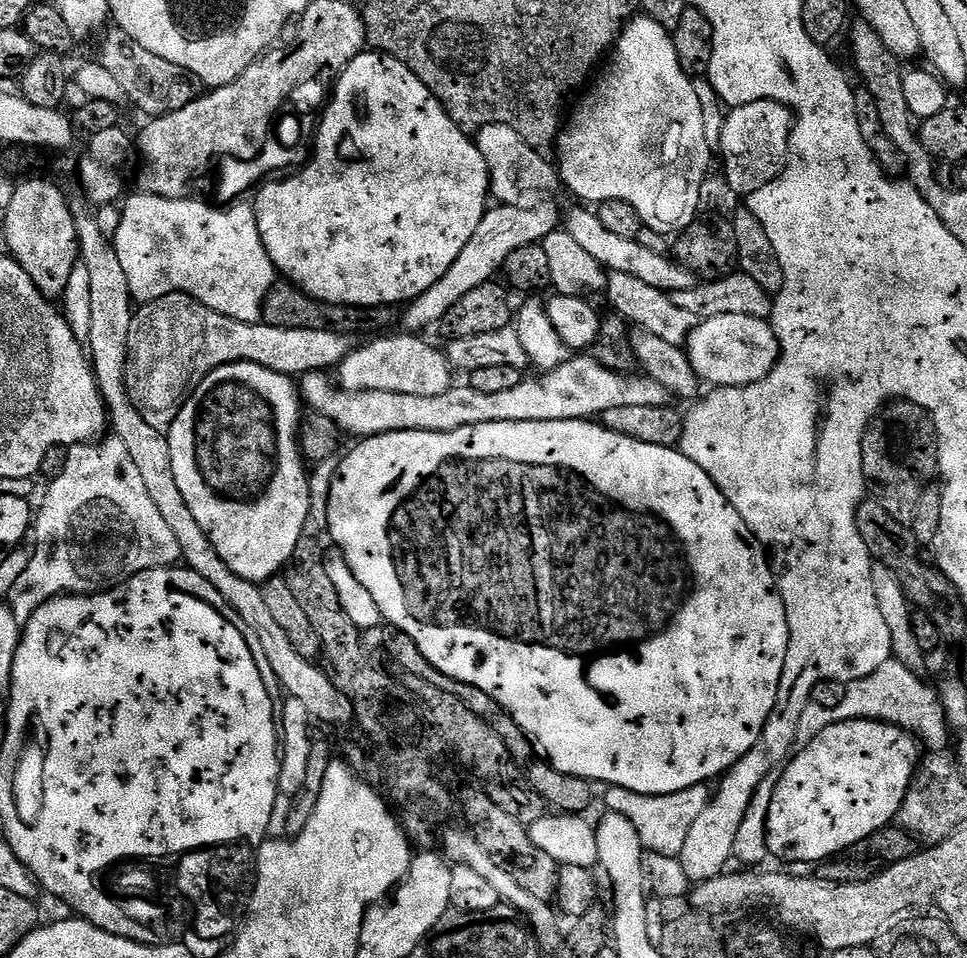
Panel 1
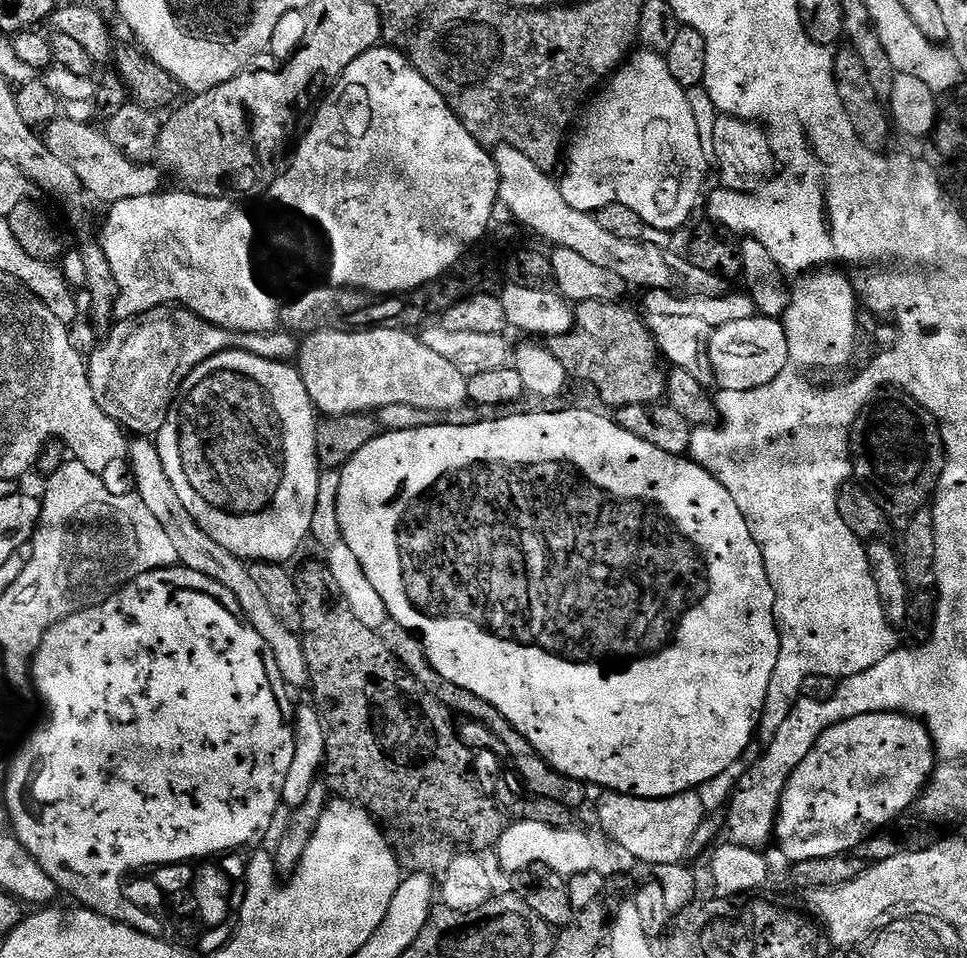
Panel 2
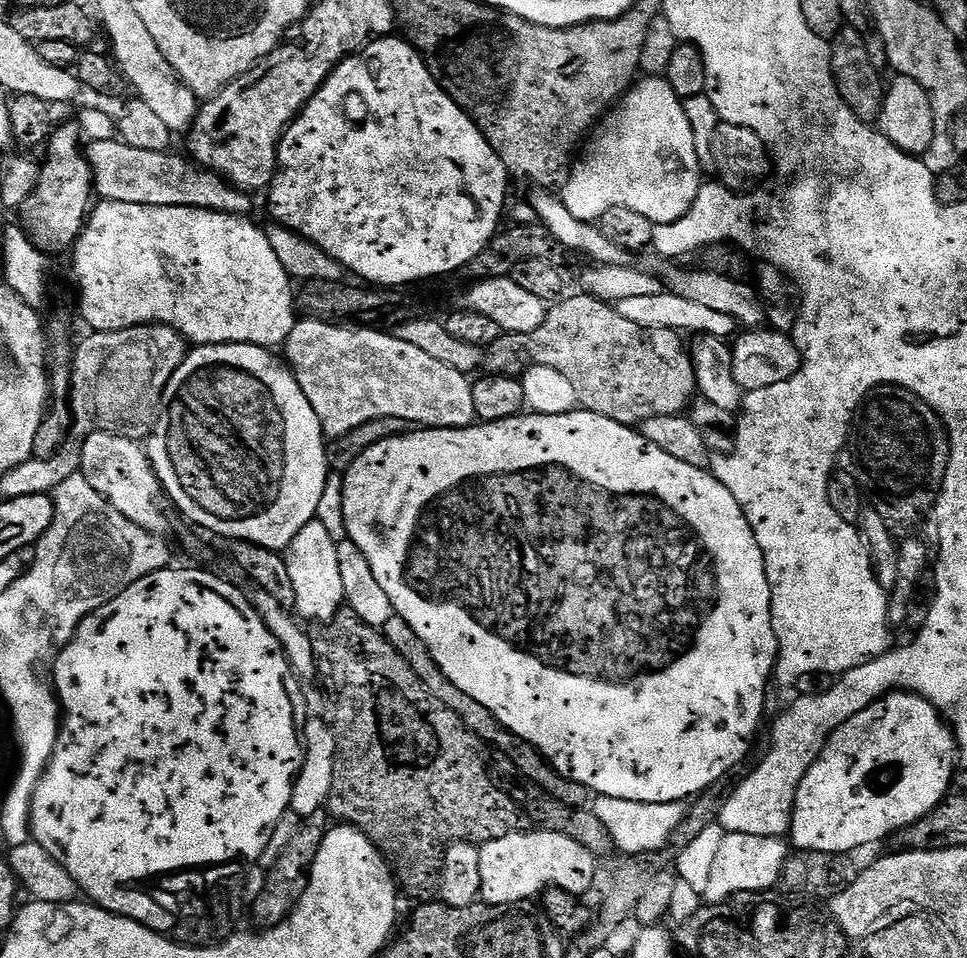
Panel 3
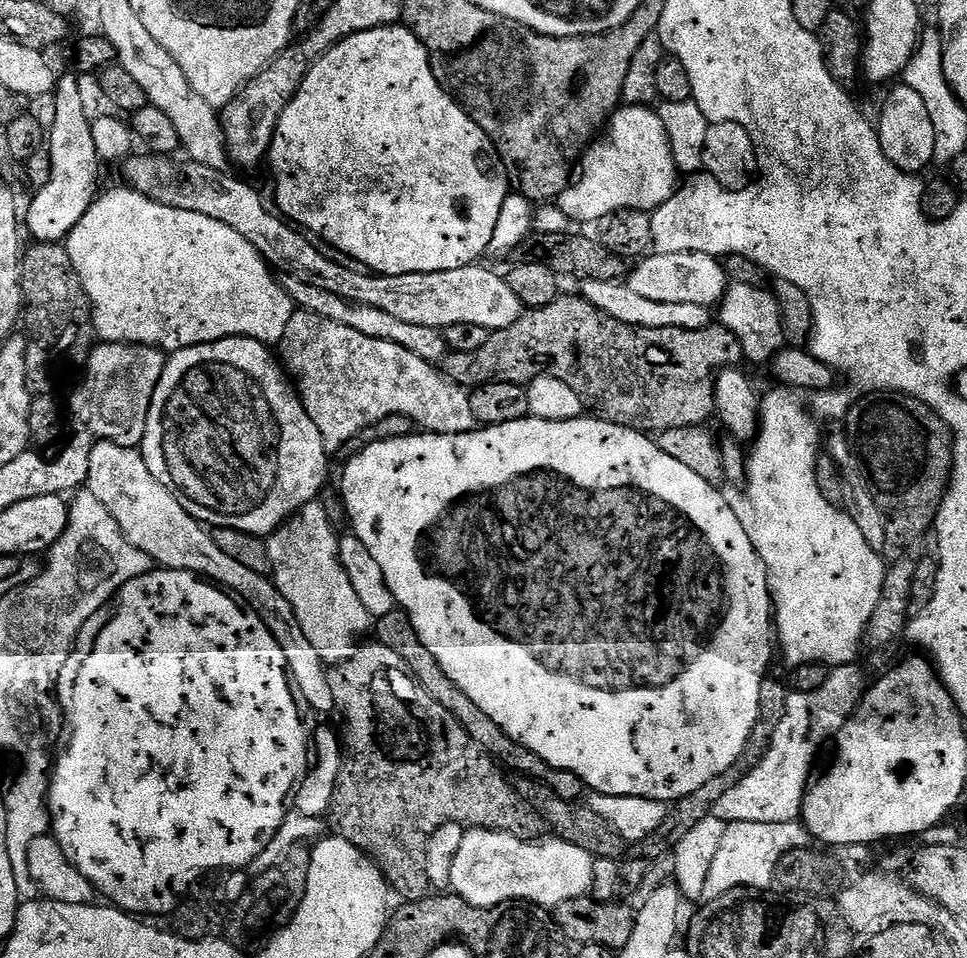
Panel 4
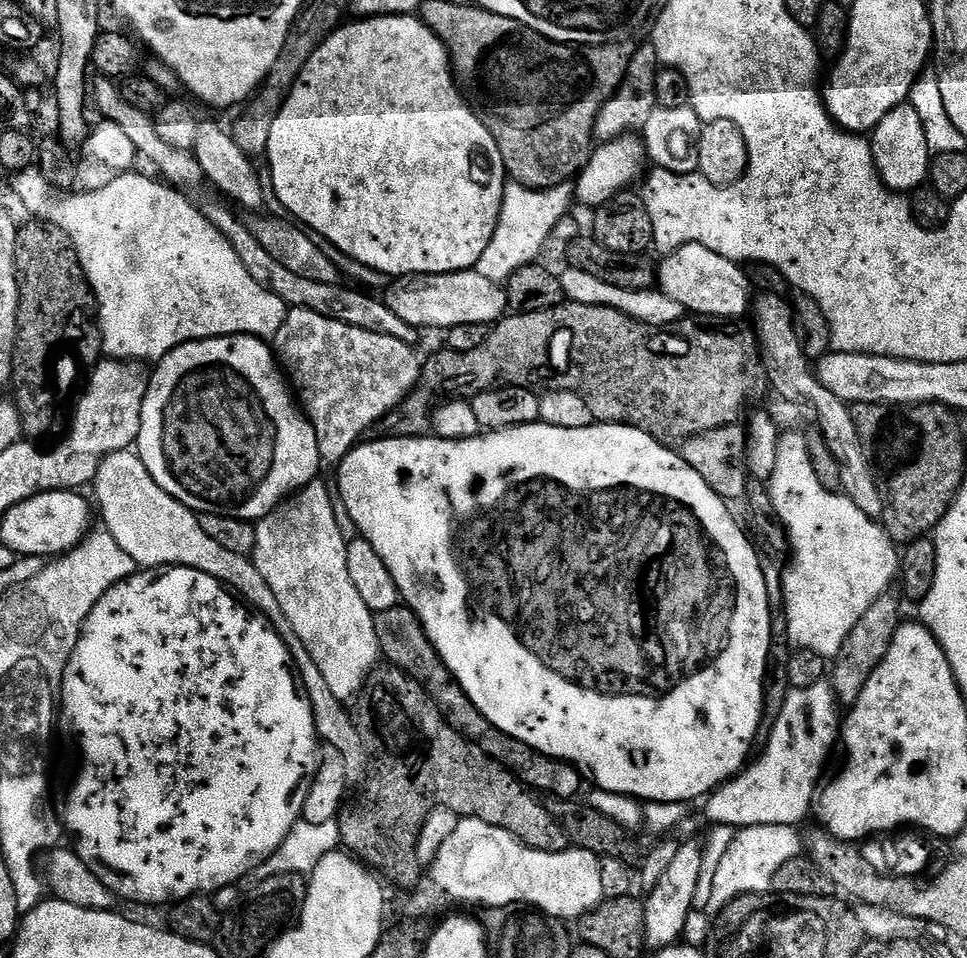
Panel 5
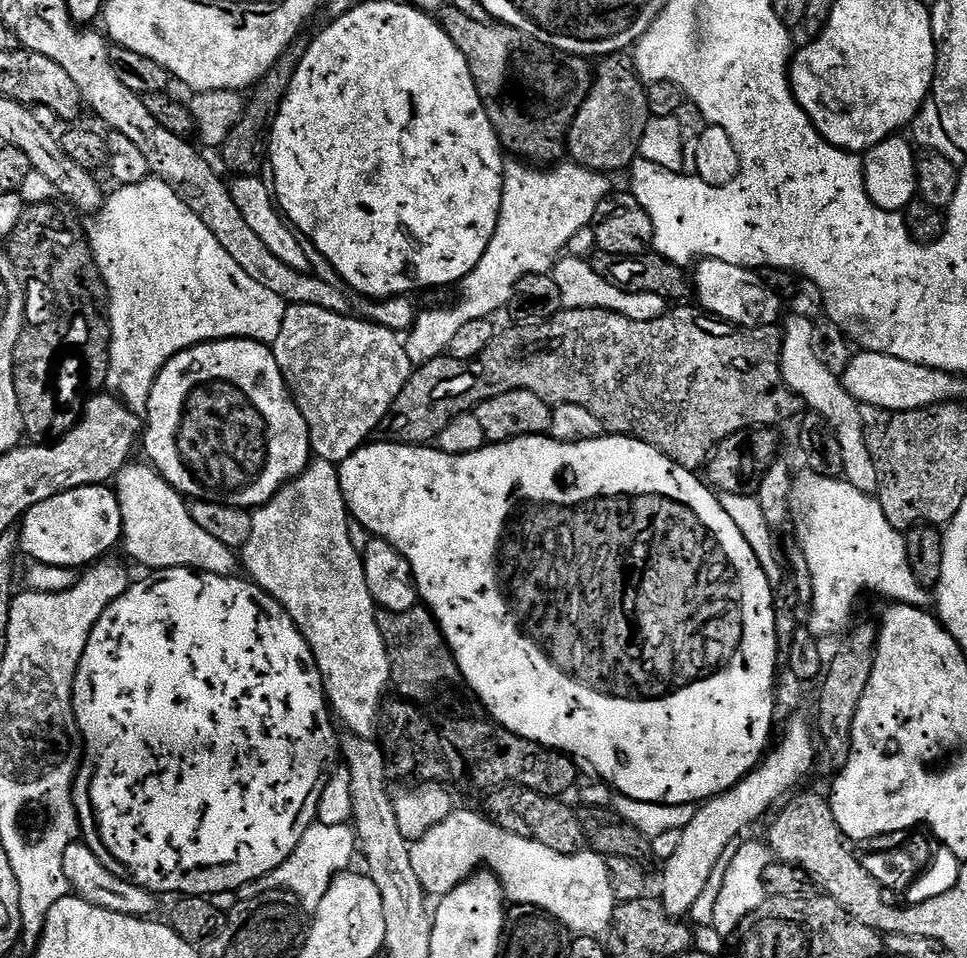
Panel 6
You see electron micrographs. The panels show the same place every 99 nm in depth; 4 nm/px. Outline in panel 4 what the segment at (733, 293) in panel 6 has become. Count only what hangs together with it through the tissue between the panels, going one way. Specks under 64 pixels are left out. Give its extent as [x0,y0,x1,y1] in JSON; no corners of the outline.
[627,251,730,309]

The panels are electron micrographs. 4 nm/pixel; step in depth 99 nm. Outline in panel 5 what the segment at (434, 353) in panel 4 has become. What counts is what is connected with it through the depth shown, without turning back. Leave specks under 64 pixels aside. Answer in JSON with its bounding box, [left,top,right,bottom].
[203,203,422,345]

